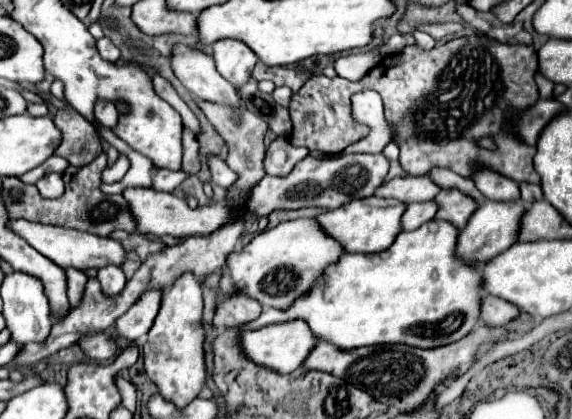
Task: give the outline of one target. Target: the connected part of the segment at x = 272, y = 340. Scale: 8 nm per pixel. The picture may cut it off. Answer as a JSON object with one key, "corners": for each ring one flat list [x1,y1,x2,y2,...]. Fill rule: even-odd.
{"corners":[[302,319,266,325,258,331,244,331,244,333,240,333,240,337,242,337,240,343,242,343,246,357,250,357,254,363,266,365,278,373,292,373,298,367,302,367,302,361,306,361,306,357,310,355,310,349,314,349,314,345,318,343,318,337,314,337,314,333,310,333,310,327]]}

